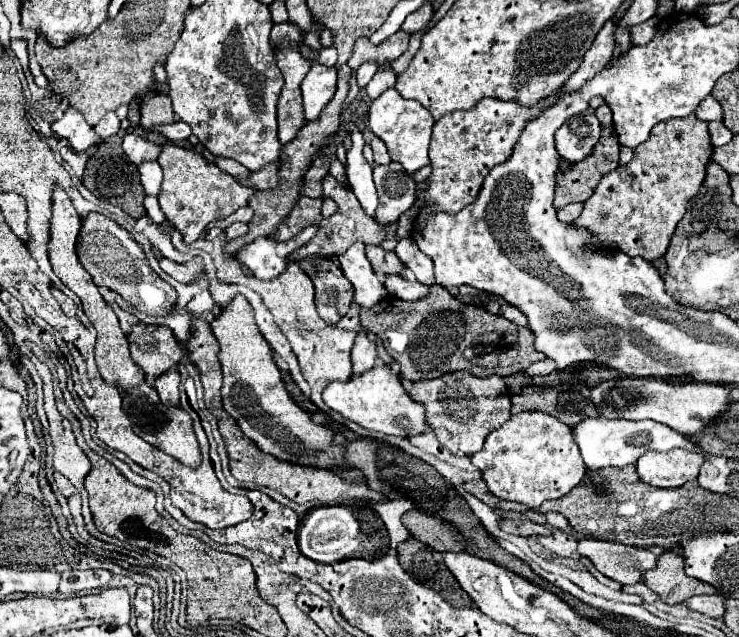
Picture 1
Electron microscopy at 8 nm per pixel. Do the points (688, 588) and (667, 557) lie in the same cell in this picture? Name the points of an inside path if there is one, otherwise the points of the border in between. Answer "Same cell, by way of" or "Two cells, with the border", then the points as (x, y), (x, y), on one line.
Same cell, by way of (678, 573)

